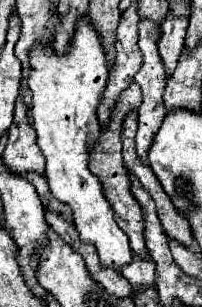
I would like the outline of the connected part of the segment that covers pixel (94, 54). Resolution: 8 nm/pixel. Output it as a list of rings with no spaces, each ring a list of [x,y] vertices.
[[[84,18],[78,24],[78,36],[74,36],[74,42],[70,42],[70,52],[66,56],[60,58],[54,50],[36,46],[30,50],[30,60],[34,70],[28,78],[28,88],[32,90],[32,126],[38,134],[36,142],[46,158],[46,180],[52,196],[70,204],[80,240],[96,246],[102,268],[120,272],[134,260],[134,252],[128,236],[114,220],[114,210],[104,198],[100,180],[88,170],[90,152],[100,138],[96,110],[102,102],[108,80],[104,50],[98,42],[98,34],[94,34],[94,28],[90,26],[90,18]]]

